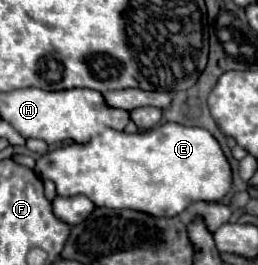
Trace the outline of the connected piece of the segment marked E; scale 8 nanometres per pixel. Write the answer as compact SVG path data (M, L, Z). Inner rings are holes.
M161 124L151 130L127 134L119 130L105 130L87 144L59 146L37 158L35 174L43 180L53 180L59 196L87 196L95 206L137 210L157 218L171 218L181 214L191 202L221 202L233 188L233 174L227 156L223 154L215 136L205 128Z

